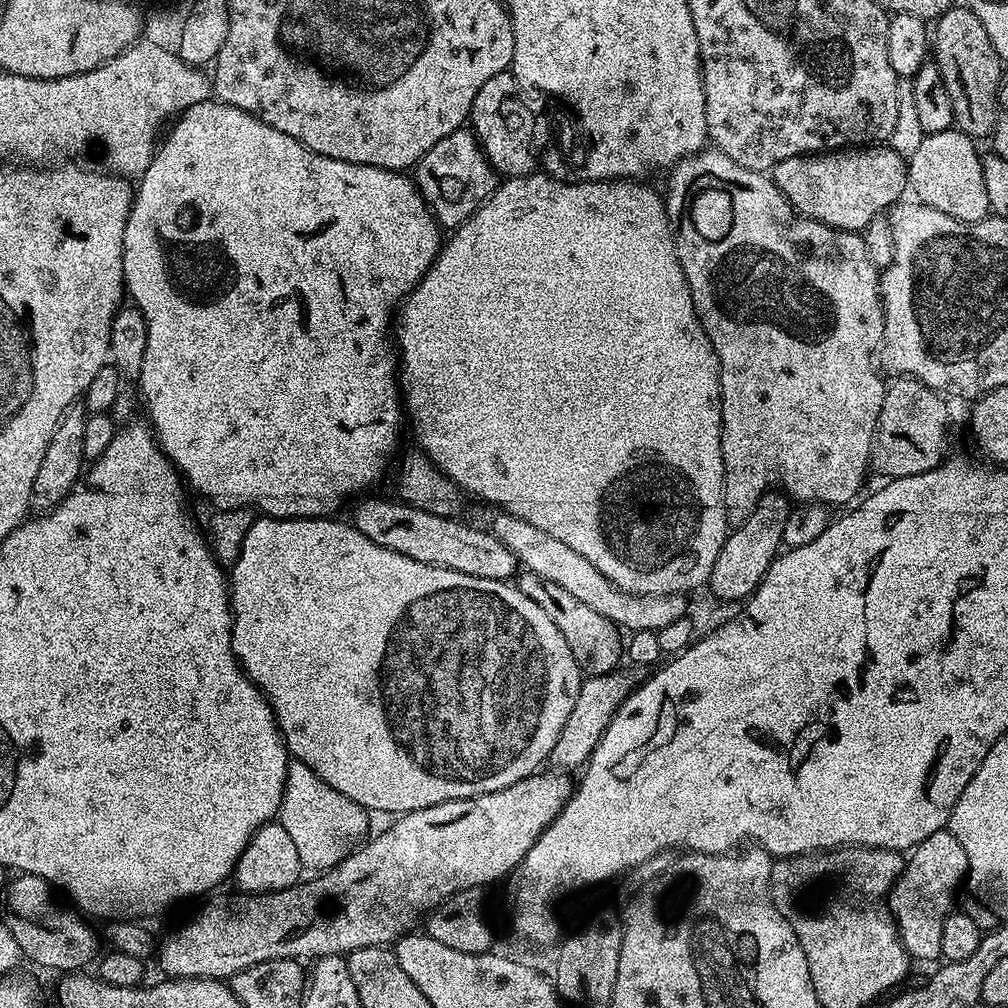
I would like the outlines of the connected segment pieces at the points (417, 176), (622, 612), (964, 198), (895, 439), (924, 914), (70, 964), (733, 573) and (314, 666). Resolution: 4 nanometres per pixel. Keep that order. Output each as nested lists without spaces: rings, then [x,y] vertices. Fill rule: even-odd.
[[[467,127],[446,134],[438,146],[430,146],[427,154],[414,165],[414,179],[437,224],[444,230],[455,230],[466,223],[498,187],[497,173],[493,172],[476,133]]]
[[[500,510],[492,520],[490,533],[510,554],[514,554],[517,565],[523,566],[527,571],[538,574],[550,582],[558,582],[562,590],[567,590],[573,598],[578,598],[585,606],[592,607],[596,613],[602,614],[602,618],[610,618],[621,629],[629,633],[650,630],[657,632],[662,626],[670,626],[670,622],[678,622],[685,619],[688,611],[688,600],[679,592],[669,596],[639,596],[633,592],[623,592],[619,586],[610,582],[578,550],[566,546],[566,542],[558,542],[554,534],[546,534],[546,530],[538,530],[530,526],[517,516],[511,516],[508,511]]]
[[[955,127],[941,132],[929,132],[924,137],[922,146],[907,157],[908,188],[919,203],[930,206],[934,210],[942,210],[942,214],[950,214],[950,218],[958,218],[958,222],[982,222],[990,215],[990,198],[986,198],[986,178],[982,174],[982,152],[976,149],[977,141]]]
[[[900,376],[893,384],[887,385],[880,417],[876,423],[876,440],[872,443],[871,467],[876,468],[884,478],[898,476],[917,476],[936,468],[945,459],[944,431],[948,428],[948,408],[944,405],[945,397],[920,380],[910,376]]]
[[[947,830],[930,834],[930,838],[911,849],[900,879],[891,893],[890,904],[898,921],[904,949],[913,961],[941,959],[942,926],[953,911],[952,899],[956,896],[956,887],[960,879],[965,879],[967,870],[966,850],[962,850],[962,842],[958,842],[958,838]]]
[[[20,874],[15,877],[17,880],[8,888],[8,908],[12,911],[10,927],[12,937],[18,942],[20,955],[25,961],[37,960],[44,968],[53,968],[56,974],[67,974],[77,970],[87,969],[87,964],[97,959],[96,954],[96,932],[84,920],[75,916],[77,913],[71,907],[63,908],[55,900],[53,889],[40,876]]]
[[[769,490],[764,493],[758,506],[754,506],[750,518],[746,518],[746,522],[739,524],[735,530],[729,531],[708,576],[707,587],[713,597],[716,595],[720,600],[747,601],[781,551],[786,522],[790,519],[792,510],[789,497],[779,490]]]
[[[256,518],[242,542],[241,553],[238,554],[236,564],[231,565],[230,568],[230,603],[232,605],[232,649],[246,675],[268,699],[268,705],[272,707],[272,713],[276,716],[276,724],[280,728],[280,735],[284,737],[284,746],[288,749],[291,759],[304,762],[306,766],[312,768],[314,774],[322,782],[329,784],[339,794],[352,799],[358,806],[367,809],[372,814],[375,812],[403,814],[429,808],[447,800],[465,800],[471,796],[490,794],[494,790],[514,786],[514,782],[533,775],[547,761],[558,742],[558,734],[562,734],[562,726],[566,726],[566,718],[570,718],[570,710],[574,710],[574,698],[578,698],[582,673],[578,662],[574,662],[574,654],[570,654],[570,646],[566,646],[566,638],[562,638],[562,630],[558,630],[558,626],[550,622],[548,615],[531,598],[526,598],[526,594],[522,594],[515,583],[490,578],[474,578],[458,570],[446,570],[435,568],[433,564],[426,562],[414,562],[414,558],[406,558],[406,554],[398,554],[394,550],[386,550],[386,546],[378,546],[378,542],[370,542],[366,534],[359,532],[351,523],[343,524],[340,518],[315,520]]]

